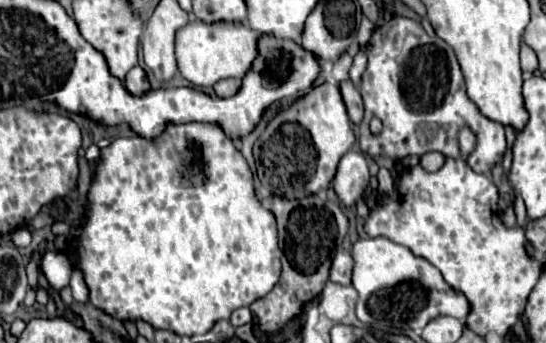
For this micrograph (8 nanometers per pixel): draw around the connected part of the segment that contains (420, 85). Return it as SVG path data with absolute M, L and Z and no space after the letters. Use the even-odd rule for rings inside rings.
M393 16L375 28L367 44L367 56L369 64L359 88L365 102L365 118L359 124L359 146L365 154L399 160L409 154L441 152L447 158L461 158L457 136L463 126L469 126L477 142L465 160L467 166L477 174L489 174L495 164L501 164L507 150L503 124L485 118L469 100L455 52L447 42L429 36L411 18ZM373 116L383 122L379 136L369 132L369 120Z

